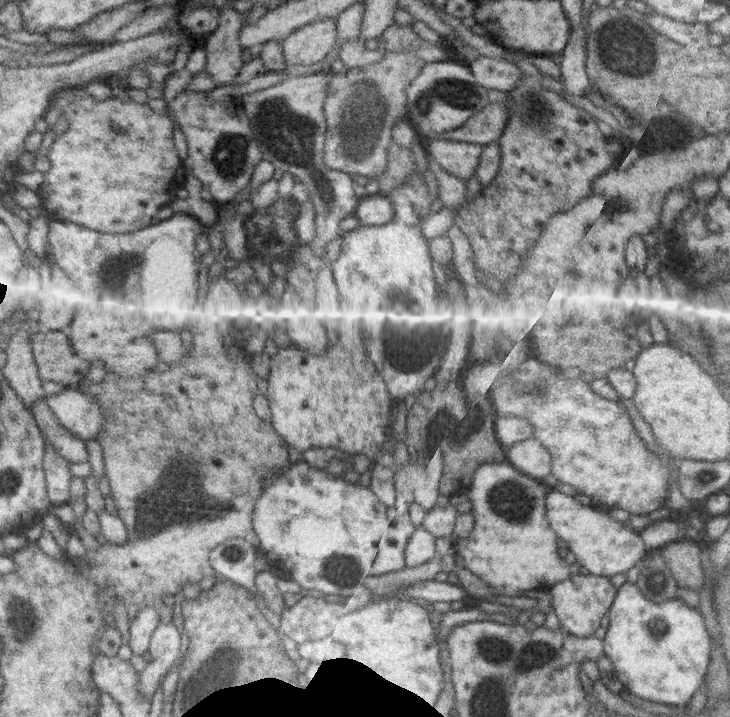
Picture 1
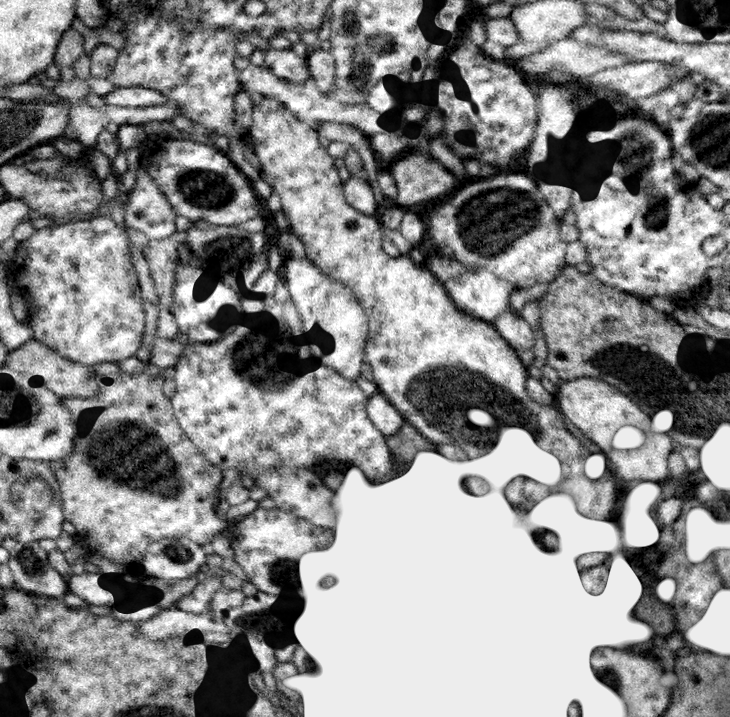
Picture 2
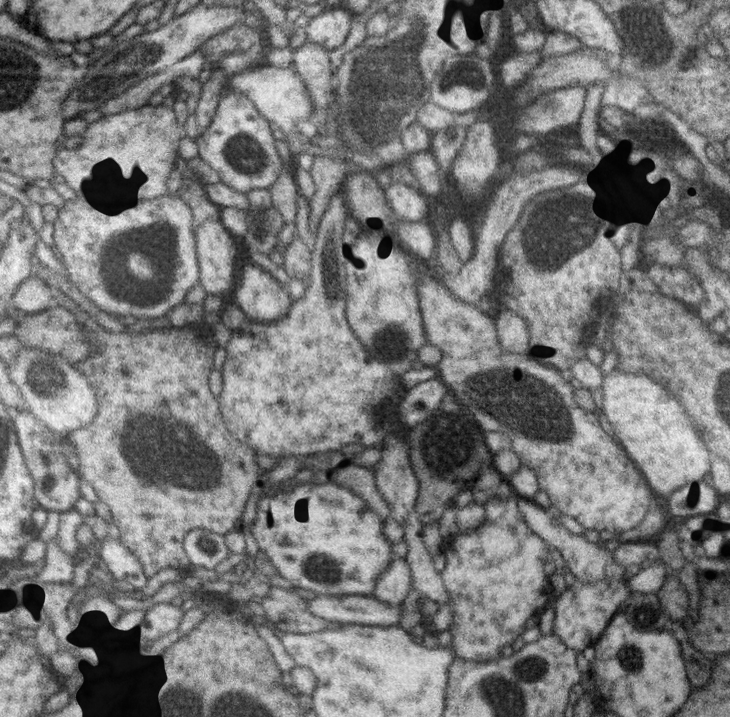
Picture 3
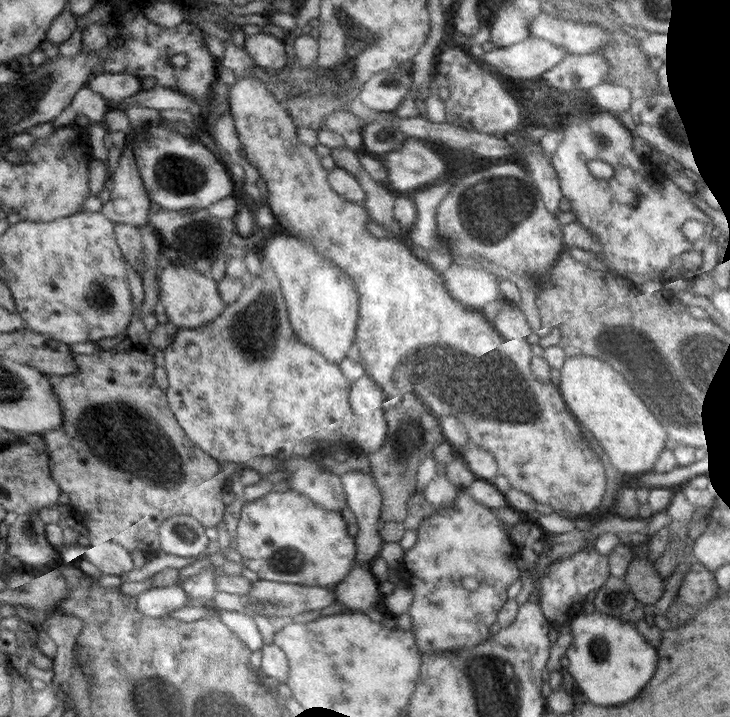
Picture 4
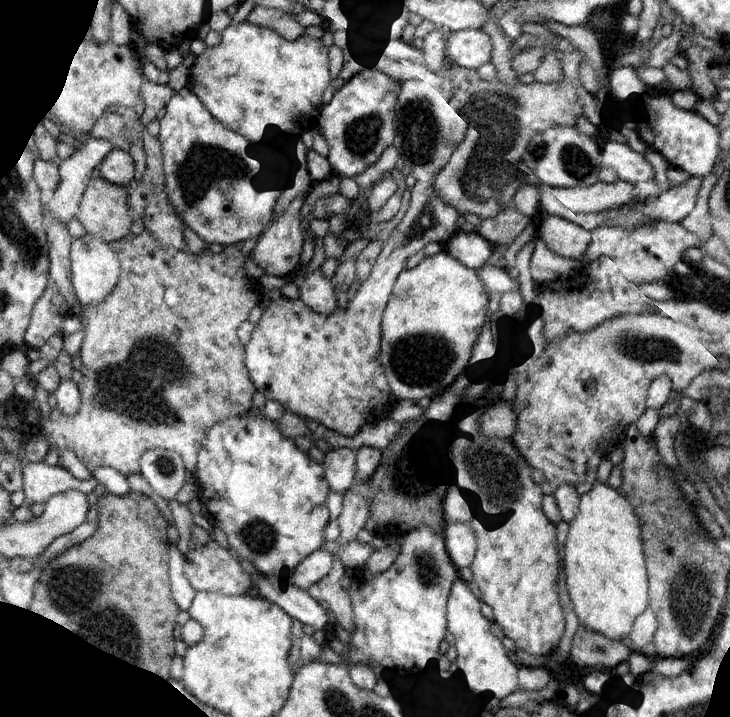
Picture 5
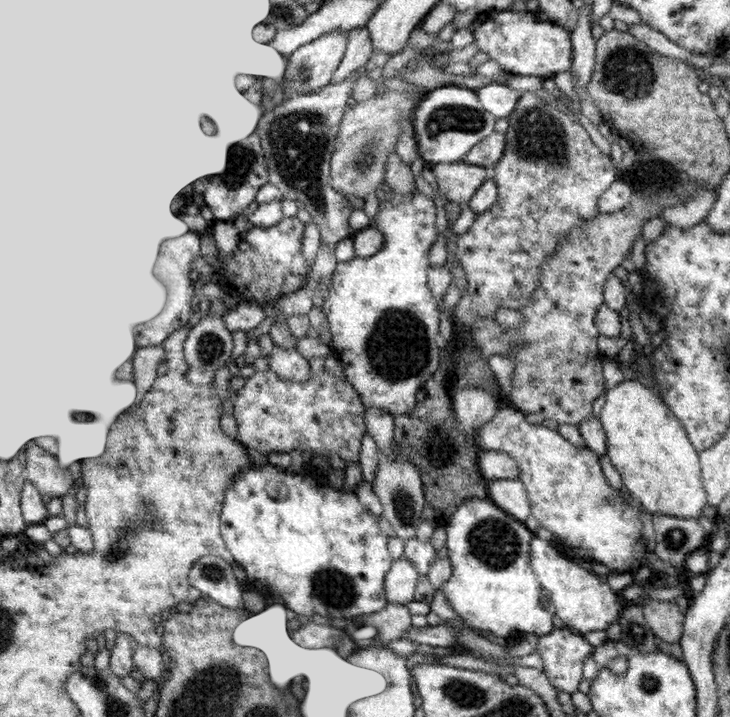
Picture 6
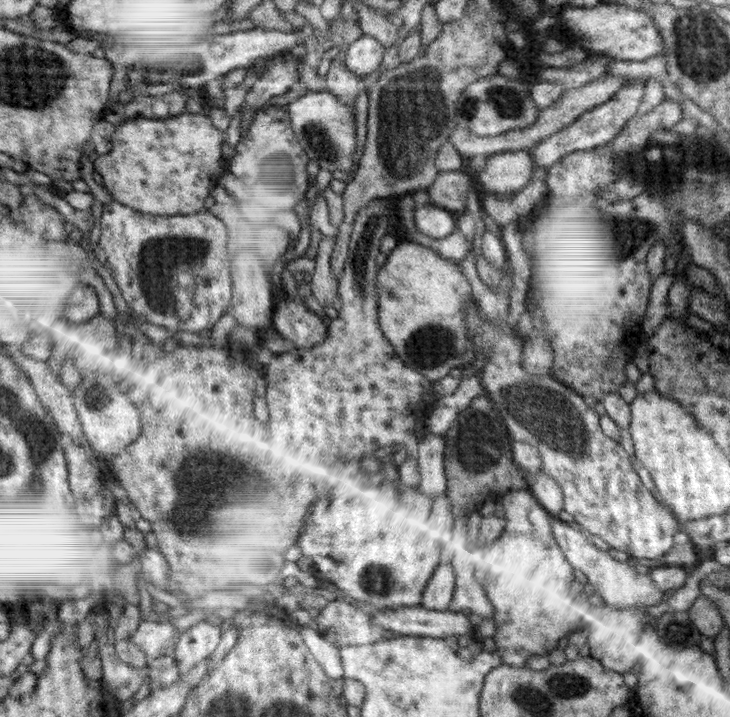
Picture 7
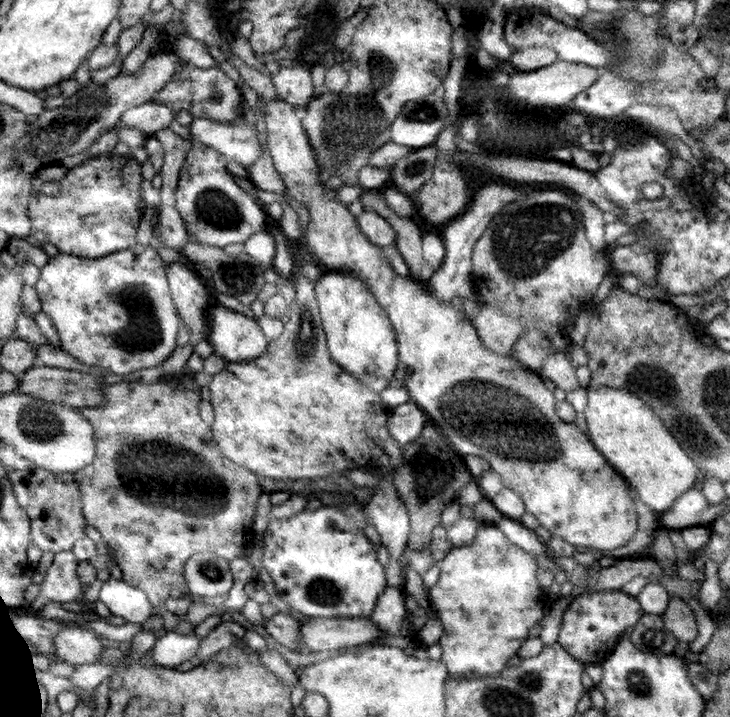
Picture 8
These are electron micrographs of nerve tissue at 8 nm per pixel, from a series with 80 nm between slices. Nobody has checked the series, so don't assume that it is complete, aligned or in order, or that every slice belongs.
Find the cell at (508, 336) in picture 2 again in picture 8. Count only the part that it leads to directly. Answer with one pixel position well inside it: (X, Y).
(556, 368)

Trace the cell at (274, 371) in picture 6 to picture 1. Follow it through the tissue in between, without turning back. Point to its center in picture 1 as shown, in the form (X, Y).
(303, 330)

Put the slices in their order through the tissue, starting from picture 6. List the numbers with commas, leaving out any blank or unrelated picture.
6, 1, 5, 7, 3, 8, 4, 2

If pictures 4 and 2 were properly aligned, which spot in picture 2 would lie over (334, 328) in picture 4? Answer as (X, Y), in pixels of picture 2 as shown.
(348, 345)

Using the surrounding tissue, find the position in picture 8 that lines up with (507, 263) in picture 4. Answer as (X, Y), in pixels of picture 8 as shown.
(543, 300)

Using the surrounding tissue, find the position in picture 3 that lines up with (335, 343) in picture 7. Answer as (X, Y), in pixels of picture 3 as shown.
(300, 324)

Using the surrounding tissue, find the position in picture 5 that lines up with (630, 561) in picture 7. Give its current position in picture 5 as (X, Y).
(504, 645)

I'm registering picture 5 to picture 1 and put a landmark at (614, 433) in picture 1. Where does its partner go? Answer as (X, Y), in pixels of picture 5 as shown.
(539, 558)

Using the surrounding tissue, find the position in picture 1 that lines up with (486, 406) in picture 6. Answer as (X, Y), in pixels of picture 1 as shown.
(511, 367)

